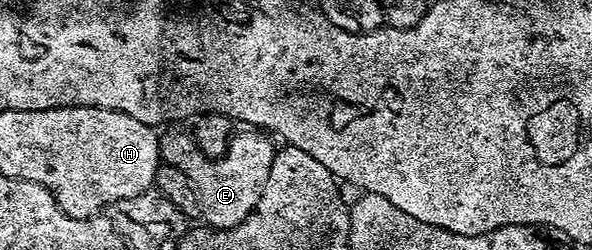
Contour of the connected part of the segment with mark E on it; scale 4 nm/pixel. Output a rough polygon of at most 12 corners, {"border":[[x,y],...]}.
{"border":[[179,127],[162,164],[189,179],[198,216],[232,229],[261,199],[276,142],[236,132],[209,158]]}

